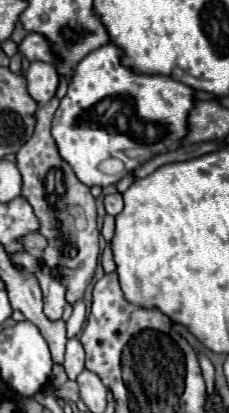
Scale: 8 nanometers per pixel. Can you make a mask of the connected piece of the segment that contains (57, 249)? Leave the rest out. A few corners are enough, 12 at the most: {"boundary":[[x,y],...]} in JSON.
{"boundary":[[60,100],[36,110],[18,150],[22,196],[48,238],[42,260],[66,300],[98,262],[96,200],[50,134]]}

